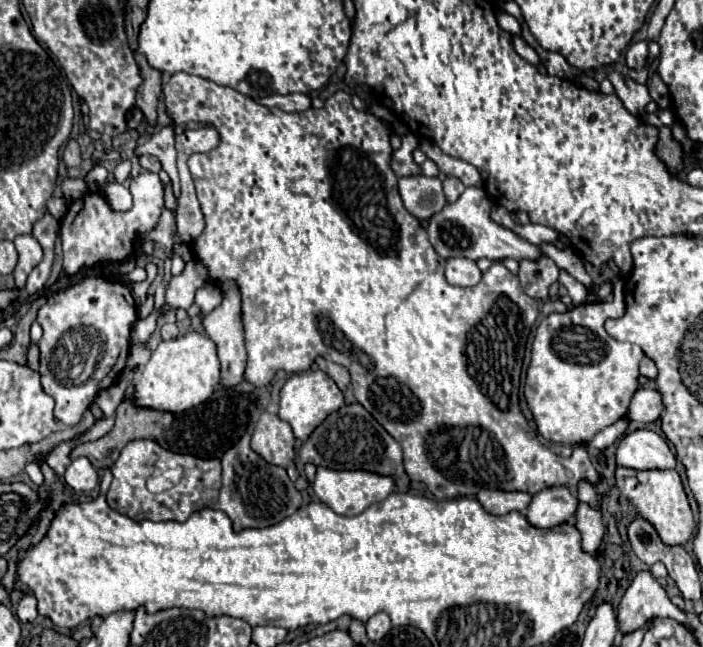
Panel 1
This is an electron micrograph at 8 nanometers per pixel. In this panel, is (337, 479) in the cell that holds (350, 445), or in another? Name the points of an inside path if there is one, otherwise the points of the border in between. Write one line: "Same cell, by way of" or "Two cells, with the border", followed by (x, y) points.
Two cells, with the border (318, 467), (324, 466), (325, 468), (330, 468), (331, 470), (366, 470), (367, 472), (375, 472), (375, 474), (380, 474), (383, 476), (395, 476)

